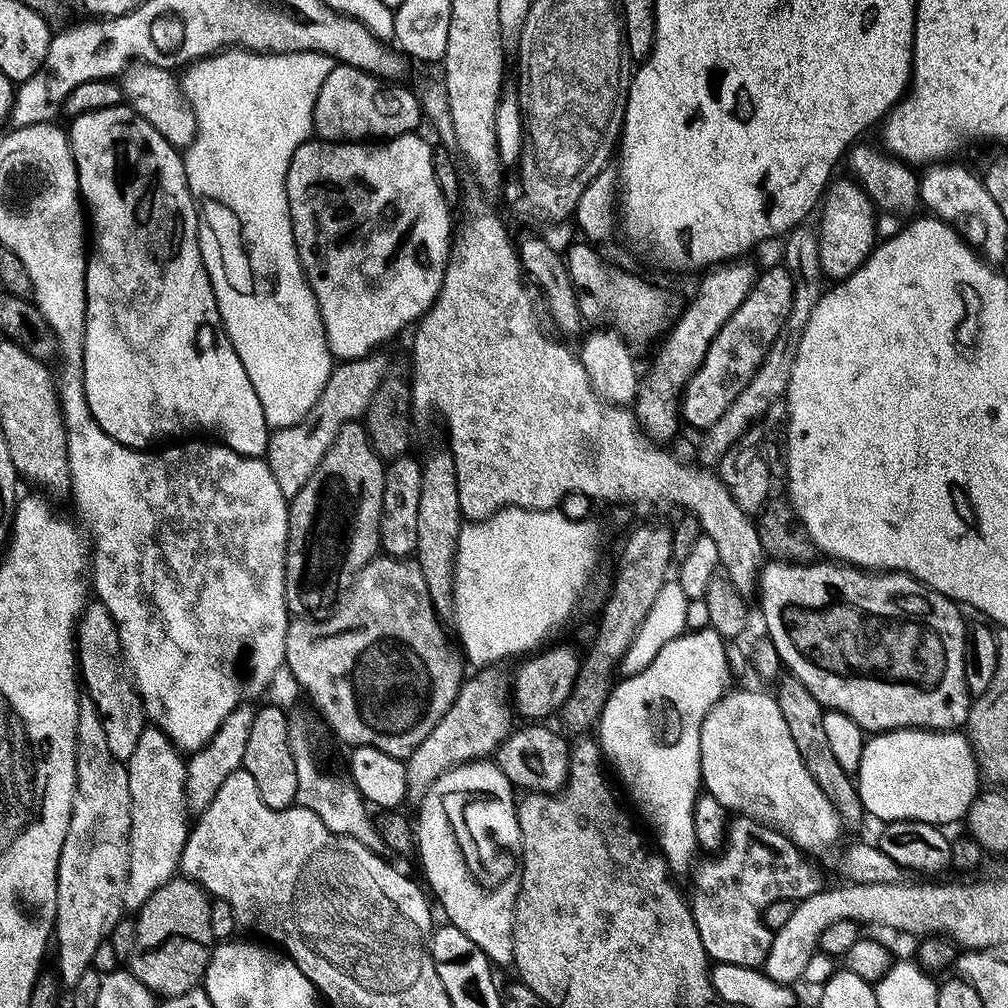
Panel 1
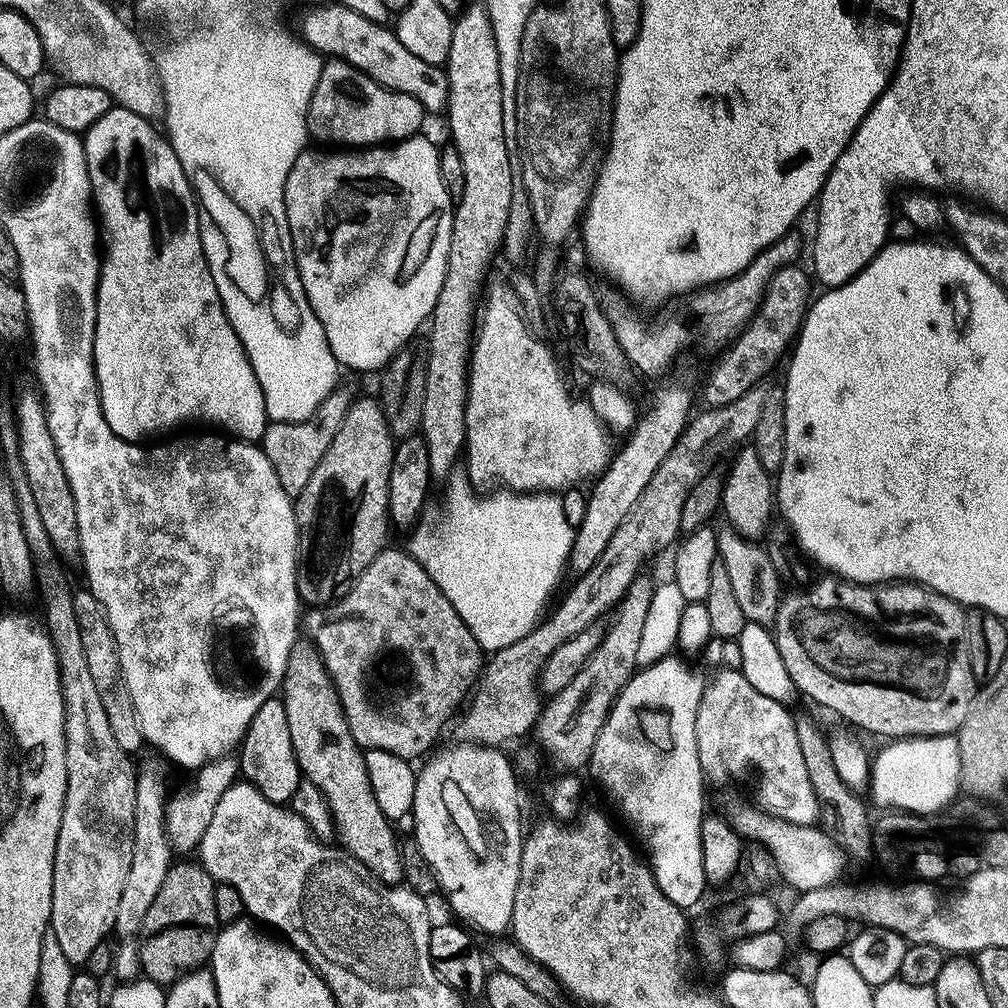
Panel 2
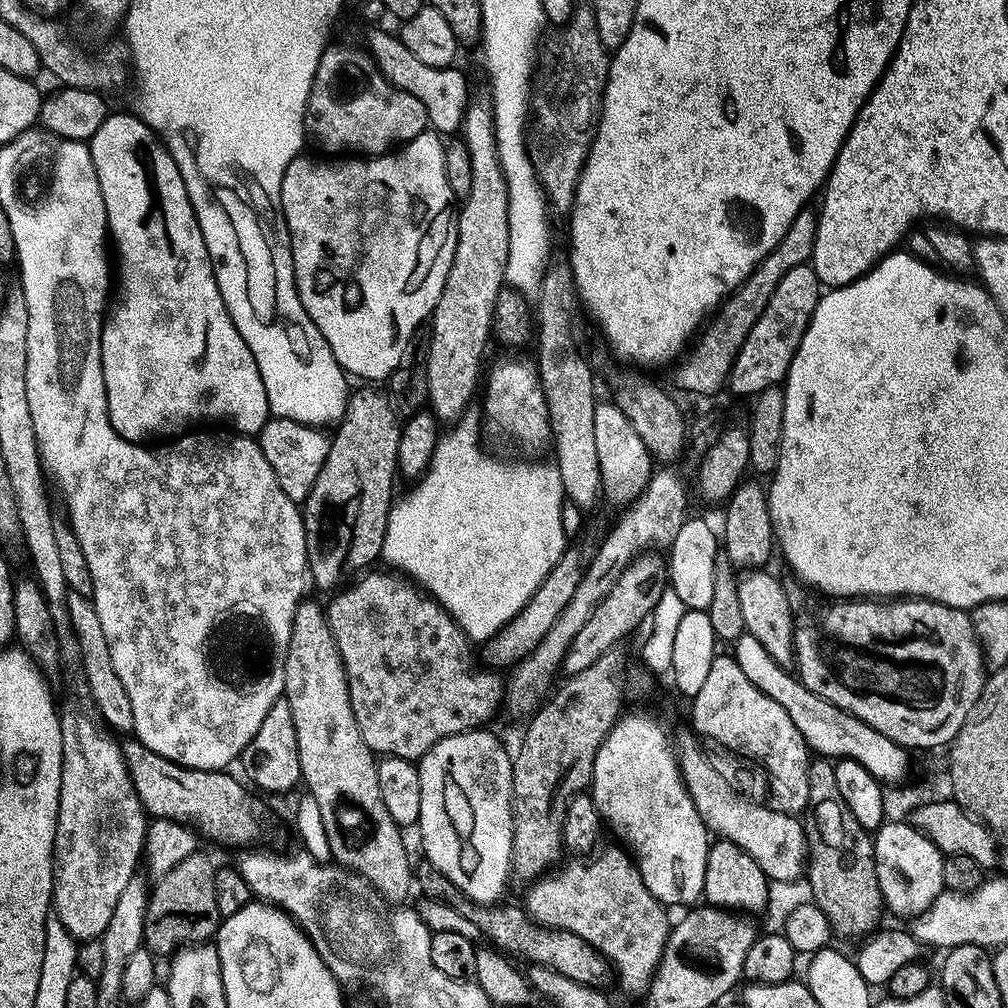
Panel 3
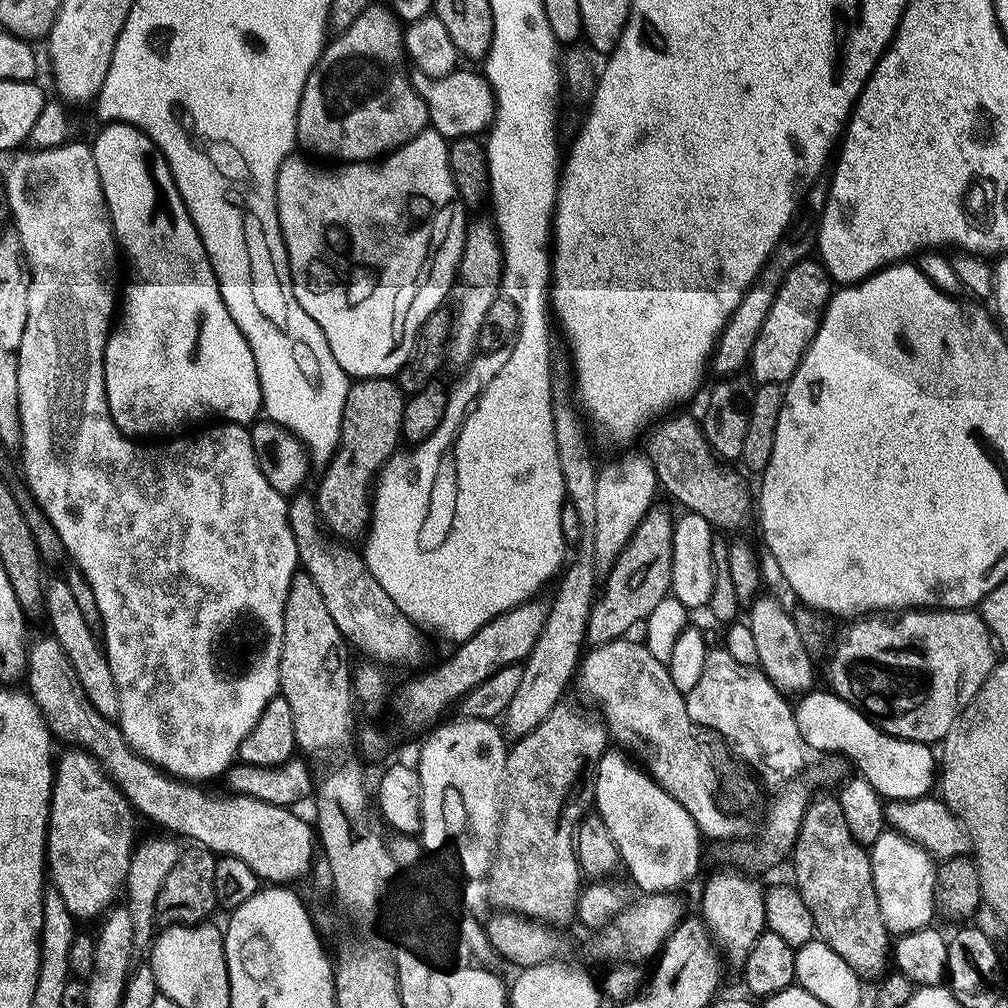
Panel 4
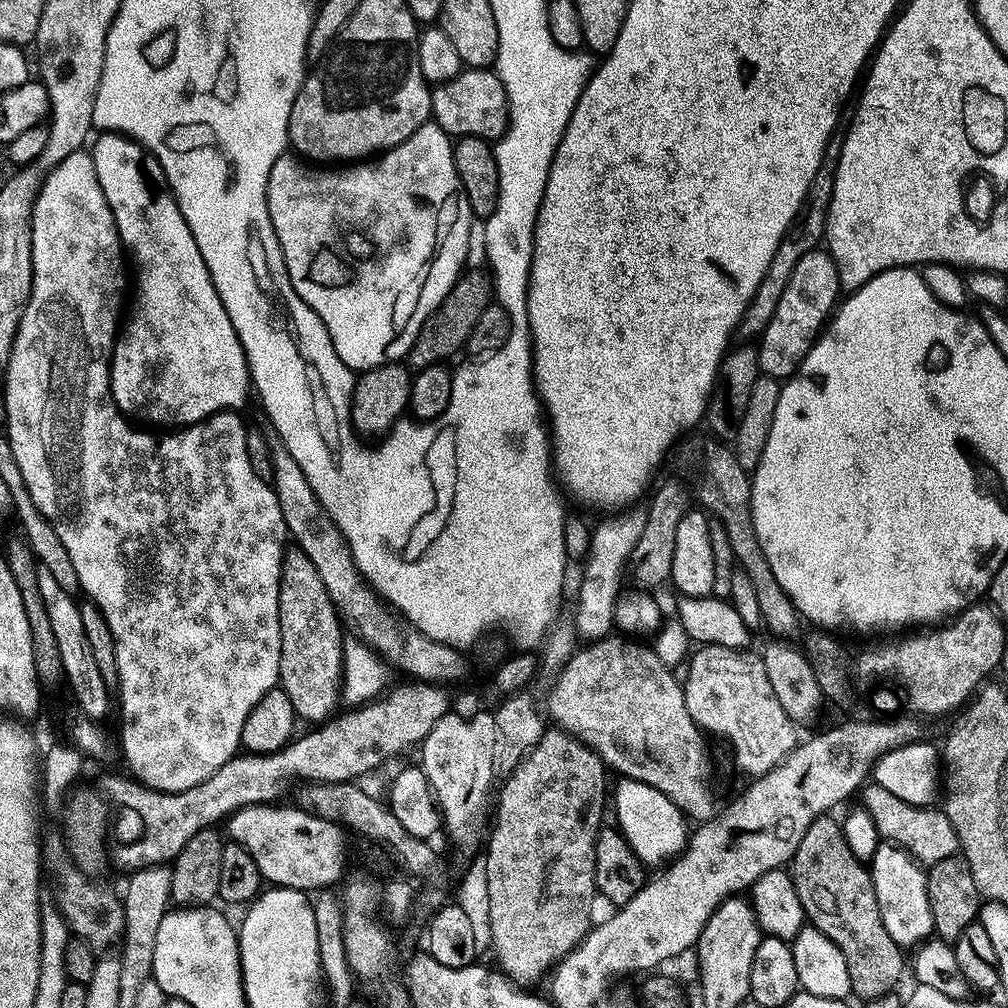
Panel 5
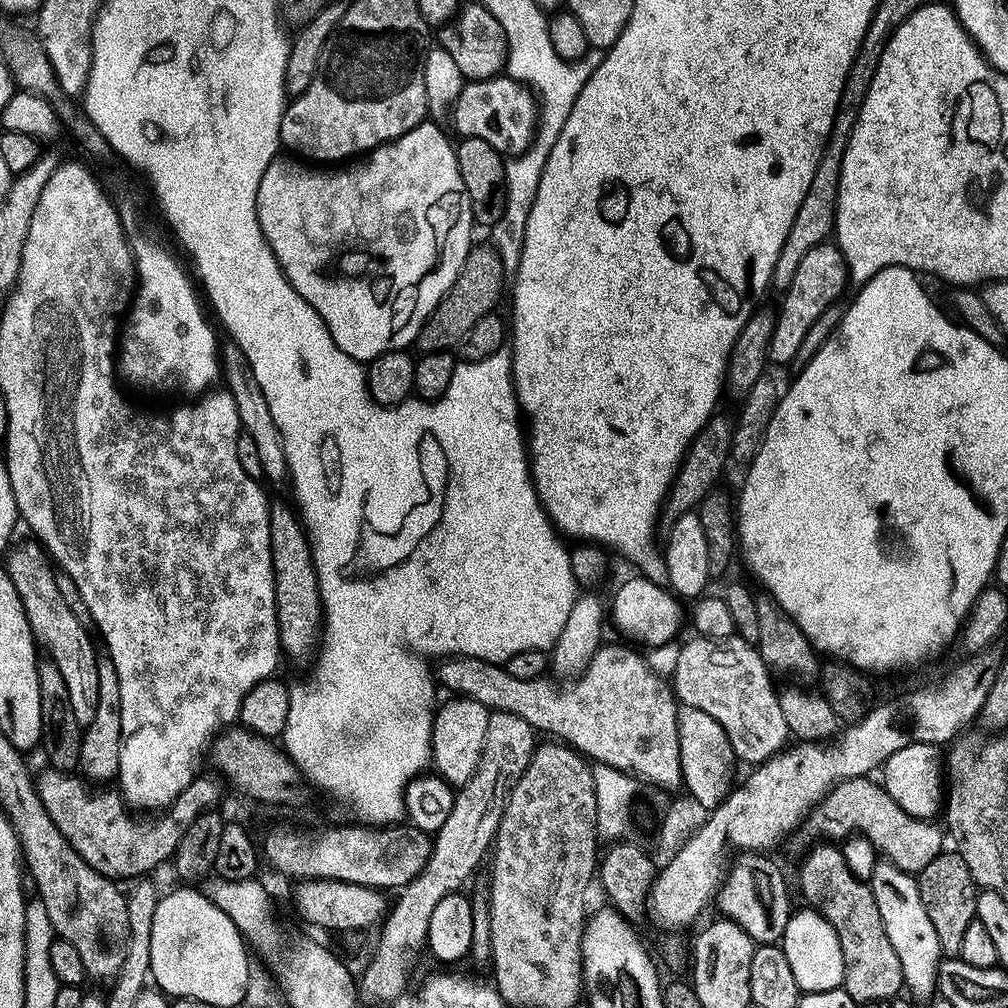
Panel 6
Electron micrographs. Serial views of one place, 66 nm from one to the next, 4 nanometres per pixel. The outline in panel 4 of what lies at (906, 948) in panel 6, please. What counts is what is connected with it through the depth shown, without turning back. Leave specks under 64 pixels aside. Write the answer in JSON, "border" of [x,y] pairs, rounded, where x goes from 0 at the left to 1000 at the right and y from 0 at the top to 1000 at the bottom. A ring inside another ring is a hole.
{"border":[[[879,823],[863,839],[865,862],[867,863],[867,883],[871,887],[871,899],[875,899],[875,911],[879,915],[882,926],[896,927],[910,925],[926,916],[925,908],[930,908],[929,896],[929,863],[930,854],[915,839],[903,835],[895,827]]]}

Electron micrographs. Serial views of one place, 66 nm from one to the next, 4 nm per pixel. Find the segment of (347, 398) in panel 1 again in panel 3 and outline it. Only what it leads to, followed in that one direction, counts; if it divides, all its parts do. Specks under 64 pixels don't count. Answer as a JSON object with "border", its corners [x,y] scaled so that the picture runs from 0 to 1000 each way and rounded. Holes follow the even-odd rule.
{"border":[[[270,413],[260,423],[256,439],[260,450],[264,450],[264,458],[268,458],[268,466],[272,466],[276,482],[280,482],[280,490],[284,490],[284,494],[291,496],[294,501],[301,501],[308,486],[312,486],[312,478],[315,478],[315,470],[319,470],[327,439],[326,430],[309,421]]]}

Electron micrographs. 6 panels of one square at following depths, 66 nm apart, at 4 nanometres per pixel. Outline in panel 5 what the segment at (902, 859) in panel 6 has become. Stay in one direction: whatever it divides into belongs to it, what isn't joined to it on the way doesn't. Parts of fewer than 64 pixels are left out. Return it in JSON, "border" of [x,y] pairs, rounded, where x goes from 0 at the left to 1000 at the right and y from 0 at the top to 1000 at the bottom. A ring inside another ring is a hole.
{"border":[[[868,776],[856,779],[856,790],[856,805],[860,806],[861,811],[867,815],[874,834],[888,837],[896,845],[900,845],[910,857],[924,859],[935,855],[935,851],[949,848],[952,832],[936,801],[904,799],[903,796],[895,795],[890,789]]]}

